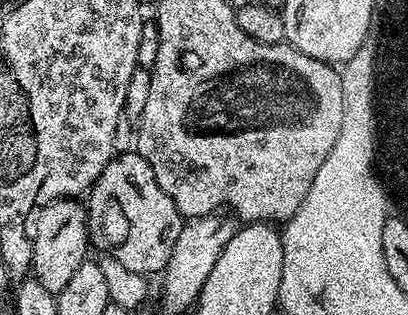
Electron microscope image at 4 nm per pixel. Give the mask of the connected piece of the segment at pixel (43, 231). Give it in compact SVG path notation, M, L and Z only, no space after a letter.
M61 198L43 205L35 217L31 238L31 275L53 294L66 290L66 282L70 282L71 276L78 271L78 266L82 266L89 255L87 207L76 198Z

